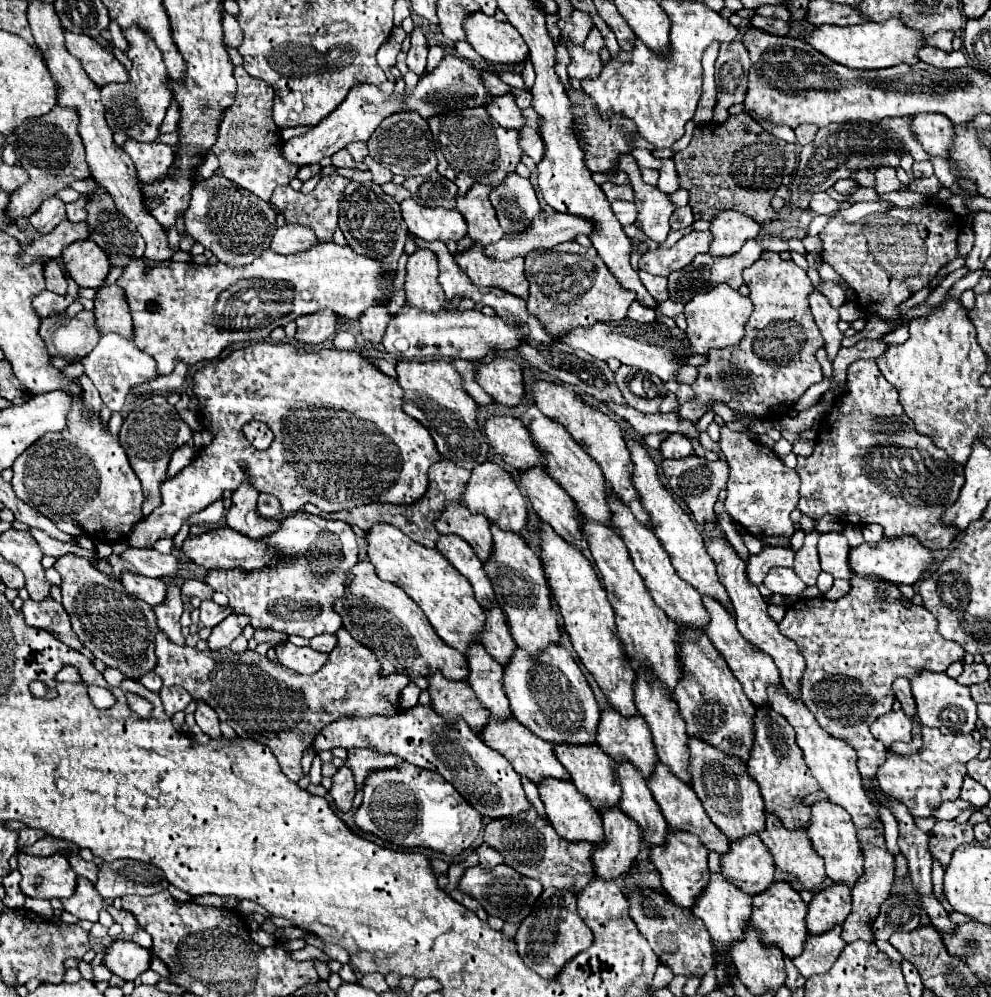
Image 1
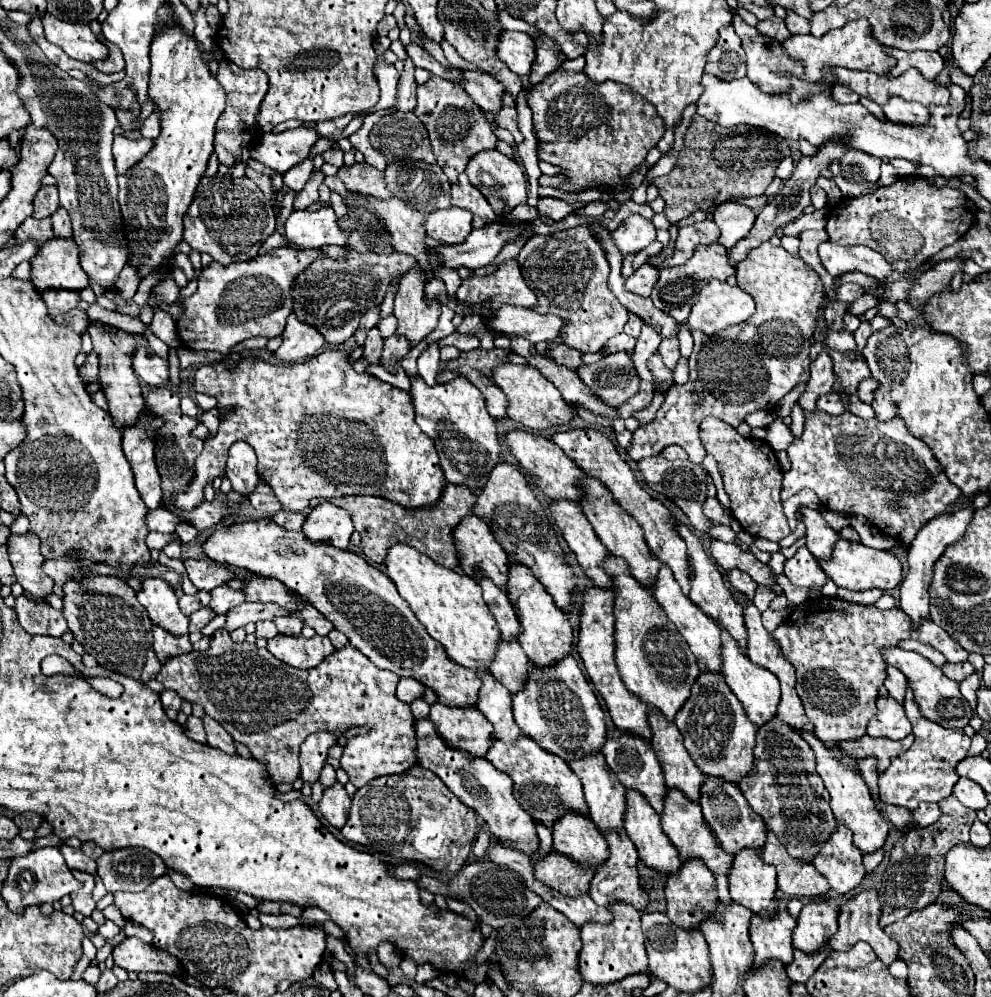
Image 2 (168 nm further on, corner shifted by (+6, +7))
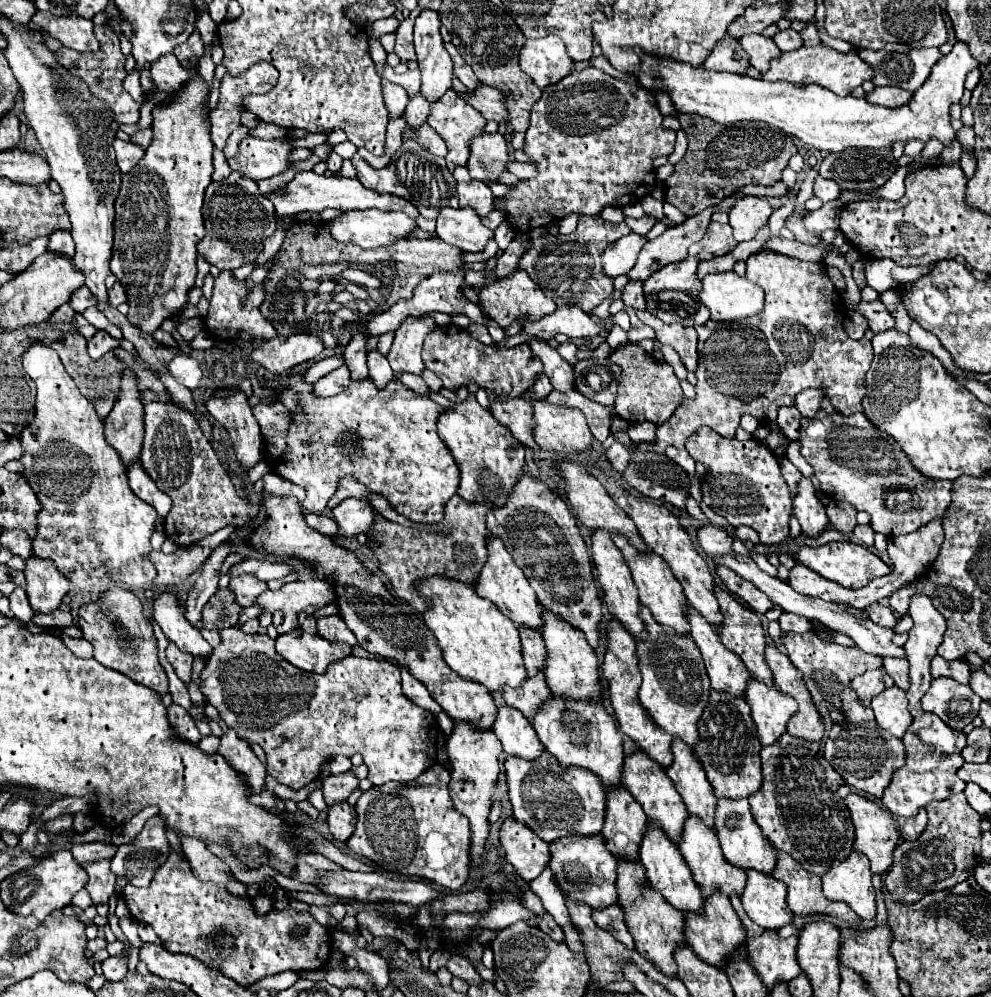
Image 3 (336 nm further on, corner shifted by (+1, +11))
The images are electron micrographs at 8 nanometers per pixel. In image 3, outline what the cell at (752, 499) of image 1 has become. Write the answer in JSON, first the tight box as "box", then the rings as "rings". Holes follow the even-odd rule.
{"box":[685,427,791,545],"rings":[[[699,427],[685,443],[689,455],[707,467],[707,477],[701,481],[703,501],[733,527],[753,527],[761,543],[777,545],[789,537],[791,519],[791,491],[779,471],[775,455],[757,439],[737,441],[723,439],[709,427]]]}

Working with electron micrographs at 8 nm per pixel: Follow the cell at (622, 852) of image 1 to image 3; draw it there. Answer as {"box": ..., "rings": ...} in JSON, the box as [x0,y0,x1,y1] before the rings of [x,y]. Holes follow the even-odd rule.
{"box":[617,863,687,977],"rings":[[[619,863],[619,875],[617,875],[617,891],[619,891],[619,905],[625,911],[625,921],[629,927],[629,933],[635,937],[635,949],[639,955],[645,955],[645,959],[653,961],[653,965],[669,975],[675,977],[677,965],[673,959],[673,953],[677,947],[687,945],[683,927],[685,927],[685,915],[677,909],[673,909],[665,899],[653,891],[647,885],[645,867],[641,863]]]}

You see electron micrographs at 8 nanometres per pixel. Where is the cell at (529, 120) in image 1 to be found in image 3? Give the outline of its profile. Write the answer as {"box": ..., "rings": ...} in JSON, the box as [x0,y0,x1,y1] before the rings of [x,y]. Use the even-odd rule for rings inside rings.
{"box":[457,85,507,123],"rings":[[[479,85],[473,91],[457,93],[461,99],[465,99],[473,109],[477,109],[487,121],[497,121],[501,123],[507,117],[505,101],[499,89],[493,89],[489,85]]]}

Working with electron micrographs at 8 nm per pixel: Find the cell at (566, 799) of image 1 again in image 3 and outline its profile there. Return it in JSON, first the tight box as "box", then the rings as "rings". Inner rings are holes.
{"box":[549,835,617,909],"rings":[[[601,835],[593,837],[565,837],[549,843],[551,849],[551,873],[557,887],[573,901],[585,903],[591,909],[605,909],[617,905],[617,859],[605,849],[605,839]]]}

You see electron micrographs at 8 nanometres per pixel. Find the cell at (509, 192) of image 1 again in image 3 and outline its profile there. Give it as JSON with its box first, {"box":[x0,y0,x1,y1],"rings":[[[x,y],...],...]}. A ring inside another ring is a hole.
{"box":[467,133,509,183],"rings":[[[481,133],[471,141],[471,155],[467,161],[467,169],[473,177],[485,181],[485,183],[495,183],[501,173],[507,171],[507,161],[509,161],[509,151],[505,137],[499,133]]]}

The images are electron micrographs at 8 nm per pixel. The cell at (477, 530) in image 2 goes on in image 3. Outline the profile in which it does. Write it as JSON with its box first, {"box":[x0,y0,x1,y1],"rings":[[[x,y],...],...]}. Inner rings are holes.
{"box":[475,537,543,631],"rings":[[[489,537],[487,541],[487,549],[489,549],[489,561],[483,567],[479,581],[475,583],[475,591],[479,597],[489,599],[497,605],[497,609],[507,615],[515,627],[525,627],[525,629],[533,629],[533,631],[541,631],[543,627],[543,607],[537,601],[537,595],[533,591],[533,587],[529,585],[529,581],[525,579],[523,571],[513,563],[511,555],[505,551],[501,539],[493,539]]]}

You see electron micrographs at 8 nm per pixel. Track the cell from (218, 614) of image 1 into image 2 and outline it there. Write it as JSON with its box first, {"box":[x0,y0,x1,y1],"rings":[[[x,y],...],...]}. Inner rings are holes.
{"box":[210,587,244,615],"rings":[[[216,587],[216,591],[210,591],[212,599],[210,599],[210,609],[216,613],[216,615],[224,615],[228,609],[244,603],[244,593],[238,589],[230,589],[230,587]]]}

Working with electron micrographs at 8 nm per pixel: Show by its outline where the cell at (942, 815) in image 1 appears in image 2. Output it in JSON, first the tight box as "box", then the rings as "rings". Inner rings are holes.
{"box":[914,803,940,827],"rings":[[[920,803],[920,807],[914,811],[916,827],[932,825],[932,823],[936,823],[936,819],[940,819],[940,807],[938,807],[938,803]]]}

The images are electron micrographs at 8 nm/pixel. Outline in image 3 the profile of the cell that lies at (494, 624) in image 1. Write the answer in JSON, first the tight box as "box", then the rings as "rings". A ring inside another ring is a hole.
{"box":[503,675,549,721],"rings":[[[537,675],[527,679],[519,689],[511,689],[505,687],[503,689],[503,699],[509,707],[519,709],[529,721],[533,721],[533,715],[537,713],[537,707],[541,707],[541,703],[545,703],[545,699],[549,699],[549,687],[545,683],[545,675]]]}

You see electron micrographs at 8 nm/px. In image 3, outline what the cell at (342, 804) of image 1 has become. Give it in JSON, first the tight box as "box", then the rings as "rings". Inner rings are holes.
{"box":[327,803,357,841],"rings":[[[337,803],[329,807],[327,823],[329,823],[329,831],[335,837],[335,841],[347,841],[355,831],[357,813],[349,803]]]}

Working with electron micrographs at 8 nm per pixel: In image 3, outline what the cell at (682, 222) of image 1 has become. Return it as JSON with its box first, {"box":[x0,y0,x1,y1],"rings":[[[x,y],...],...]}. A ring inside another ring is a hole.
{"box":[639,195,664,220],"rings":[[[646,195],[639,202],[647,215],[656,220],[661,220],[664,217],[662,201],[653,198],[651,195]]]}

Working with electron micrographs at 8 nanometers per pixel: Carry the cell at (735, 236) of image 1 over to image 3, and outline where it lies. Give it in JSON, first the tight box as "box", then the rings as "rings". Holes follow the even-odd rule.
{"box":[729,197,775,241],"rings":[[[745,197],[741,199],[731,211],[729,211],[729,225],[733,227],[735,239],[749,241],[755,237],[755,233],[765,227],[771,213],[775,209],[769,205],[769,201],[759,197]]]}

